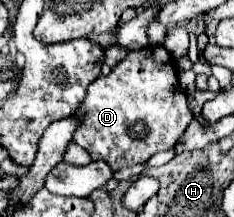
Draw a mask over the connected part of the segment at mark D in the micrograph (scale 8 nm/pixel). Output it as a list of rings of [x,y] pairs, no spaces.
[[[149,45],[131,51],[109,75],[99,75],[87,87],[87,97],[75,111],[79,125],[73,143],[87,149],[95,161],[103,159],[113,171],[145,163],[151,155],[173,149],[193,121],[187,95],[173,91],[175,81],[175,59],[165,47]]]

